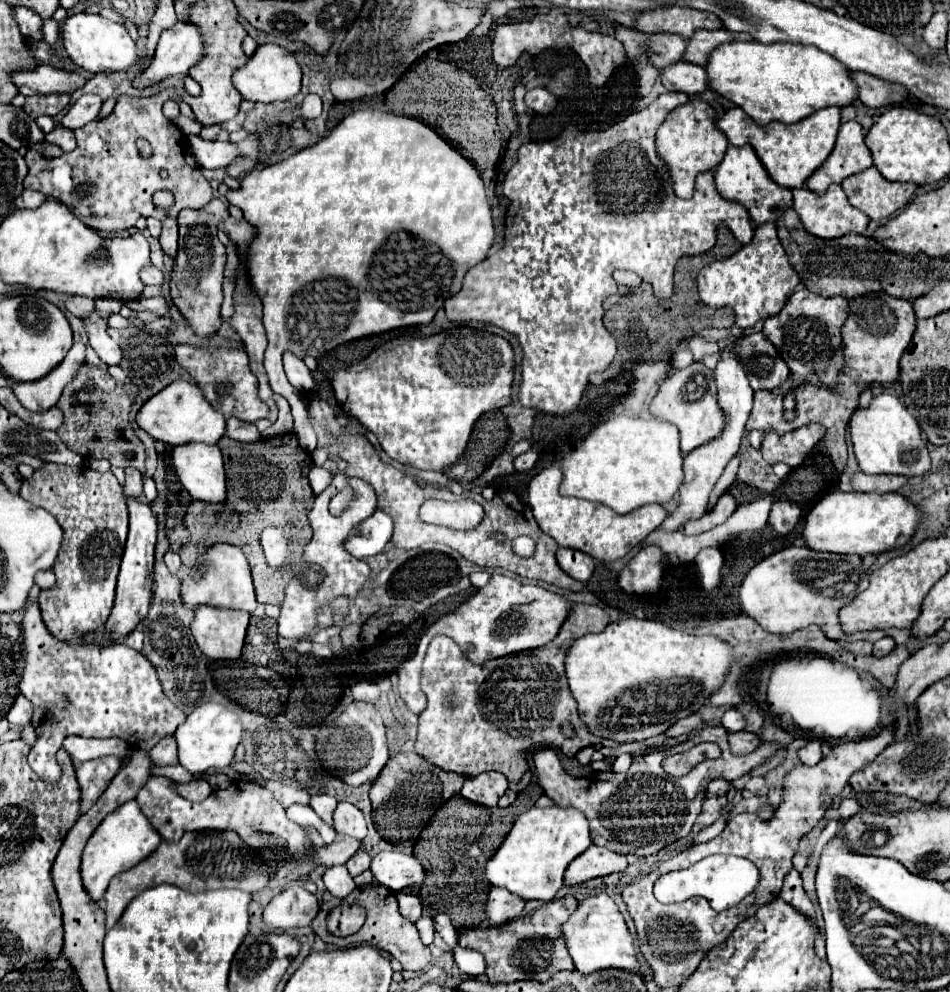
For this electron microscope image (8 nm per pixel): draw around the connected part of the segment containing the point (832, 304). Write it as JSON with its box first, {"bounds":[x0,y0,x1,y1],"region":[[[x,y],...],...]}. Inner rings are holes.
{"bounds":[764,287,848,387],"region":[[[798,287],[786,301],[784,309],[776,317],[768,317],[764,321],[764,335],[776,345],[782,359],[788,363],[792,373],[792,387],[798,387],[800,381],[808,381],[816,375],[816,369],[828,365],[836,347],[840,347],[840,327],[848,309],[848,301],[844,297],[822,297],[806,287]]]}

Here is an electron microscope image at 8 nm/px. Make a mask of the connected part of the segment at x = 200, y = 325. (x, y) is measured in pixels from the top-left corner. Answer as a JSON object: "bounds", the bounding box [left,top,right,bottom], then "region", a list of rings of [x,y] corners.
{"bounds":[170,199,228,337],"region":[[[212,199],[202,209],[184,209],[178,215],[178,253],[170,273],[170,297],[178,311],[188,321],[190,329],[198,337],[212,337],[220,325],[220,305],[222,305],[222,279],[226,265],[226,247],[218,239],[216,225],[228,217],[228,207],[220,199]]]}

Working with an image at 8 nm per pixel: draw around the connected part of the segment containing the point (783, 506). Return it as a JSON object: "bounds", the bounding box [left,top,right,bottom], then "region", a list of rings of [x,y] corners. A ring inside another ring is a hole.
{"bounds":[768,501,800,535],"region":[[[776,501],[770,511],[768,523],[782,535],[790,533],[800,519],[800,507],[792,501]]]}

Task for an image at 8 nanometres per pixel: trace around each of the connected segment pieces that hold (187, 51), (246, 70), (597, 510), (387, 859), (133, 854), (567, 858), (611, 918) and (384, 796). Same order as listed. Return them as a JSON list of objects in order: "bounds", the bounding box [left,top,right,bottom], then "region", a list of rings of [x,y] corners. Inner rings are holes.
[{"bounds":[132,21,202,89],"region":[[[178,21],[174,27],[162,31],[150,67],[132,85],[136,89],[146,89],[158,85],[168,77],[186,75],[188,69],[200,59],[202,59],[200,29],[192,23]]]},{"bounds":[232,43,302,103],"region":[[[272,43],[260,45],[254,51],[254,55],[248,59],[248,63],[232,75],[232,83],[240,91],[240,95],[246,101],[254,101],[254,103],[292,99],[300,91],[300,79],[302,79],[302,71],[300,71],[300,65],[296,63],[296,57],[286,49],[282,49],[280,45],[272,45]]]},{"bounds":[528,467,670,561],"region":[[[546,467],[534,476],[528,485],[528,503],[538,527],[550,535],[560,547],[578,549],[598,561],[616,561],[624,557],[632,547],[642,543],[654,529],[658,529],[670,515],[662,505],[644,505],[628,515],[618,515],[606,505],[580,501],[574,497],[562,497],[558,485],[562,471],[558,467]]]},{"bounds":[370,851,424,891],"region":[[[382,851],[372,859],[370,871],[378,883],[384,883],[392,891],[406,887],[420,887],[424,883],[424,867],[414,855],[398,851]]]},{"bounds":[80,799,162,901],"region":[[[132,799],[124,805],[120,805],[116,811],[112,811],[94,831],[94,835],[88,839],[84,853],[82,853],[82,863],[80,863],[80,875],[82,875],[82,885],[92,897],[92,901],[100,901],[108,889],[108,883],[114,875],[128,871],[136,863],[144,861],[158,845],[162,843],[162,837],[158,831],[150,825],[146,815],[140,811],[140,805]]]},{"bounds":[486,807,592,901],"region":[[[532,807],[524,811],[496,855],[486,863],[486,877],[494,887],[504,887],[522,899],[552,901],[562,887],[562,877],[570,861],[592,845],[588,819],[578,809]]]},{"bounds":[562,893,640,973],"region":[[[598,893],[594,897],[584,899],[570,915],[570,919],[562,925],[562,935],[566,939],[568,953],[580,973],[592,973],[608,967],[624,967],[626,971],[640,973],[634,937],[628,933],[626,921],[618,911],[614,899],[606,893]]]},{"bounds":[370,753,464,845],"region":[[[398,753],[394,755],[384,771],[378,775],[376,783],[370,789],[372,801],[372,821],[382,839],[392,845],[416,843],[422,829],[430,823],[432,815],[454,795],[460,793],[464,777],[440,771],[440,767],[428,763],[416,753]]]}]

